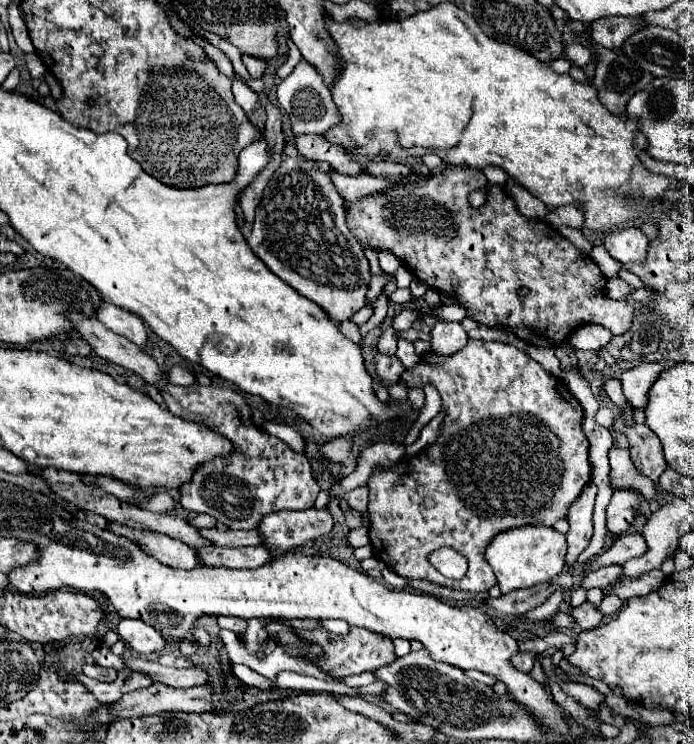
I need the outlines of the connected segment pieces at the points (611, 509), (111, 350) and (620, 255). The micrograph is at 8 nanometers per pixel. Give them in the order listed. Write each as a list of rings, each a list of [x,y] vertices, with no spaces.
[[[615,490],[613,498],[605,510],[607,530],[615,536],[627,532],[635,520],[635,510],[639,506],[639,494],[633,490]]]
[[[69,312],[67,320],[71,320],[75,330],[81,334],[81,338],[85,338],[93,346],[99,358],[129,368],[149,384],[161,380],[161,372],[151,356],[143,354],[139,346],[133,346],[133,342],[125,340],[123,336],[113,334],[97,318],[85,318],[79,312]]]
[[[627,226],[621,230],[613,230],[605,234],[605,250],[619,260],[621,264],[629,264],[629,262],[643,262],[645,254],[647,254],[647,236],[635,228],[635,226]]]

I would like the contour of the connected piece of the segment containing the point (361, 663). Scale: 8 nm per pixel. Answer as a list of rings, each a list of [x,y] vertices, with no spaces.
[[[349,626],[347,634],[331,634],[325,628],[315,628],[315,630],[295,630],[295,634],[307,642],[313,642],[321,646],[323,654],[315,660],[315,664],[327,672],[331,678],[345,678],[351,674],[361,674],[367,670],[377,670],[389,662],[393,662],[397,656],[393,652],[393,642],[379,632],[371,632],[367,628],[359,626]]]

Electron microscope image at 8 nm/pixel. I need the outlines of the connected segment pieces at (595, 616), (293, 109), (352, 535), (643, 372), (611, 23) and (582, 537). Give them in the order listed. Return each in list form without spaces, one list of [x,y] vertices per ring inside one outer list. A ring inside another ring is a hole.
[[[583,602],[581,606],[573,608],[573,618],[575,622],[583,628],[583,630],[591,630],[591,628],[597,628],[603,620],[601,612],[599,612],[599,606],[597,604],[591,604],[591,602]]]
[[[301,58],[299,64],[293,68],[293,72],[285,80],[281,80],[281,84],[277,86],[277,102],[285,110],[289,128],[295,136],[323,134],[325,130],[329,130],[329,126],[333,126],[333,122],[337,122],[337,108],[333,106],[329,88],[325,86],[317,68],[309,64],[305,58]]]
[[[359,526],[359,528],[353,528],[347,532],[345,536],[347,544],[351,548],[359,548],[359,546],[367,546],[369,544],[369,530],[365,526]]]
[[[659,360],[659,362],[649,362],[649,364],[639,364],[631,370],[625,370],[621,374],[623,392],[629,402],[635,408],[644,408],[648,402],[649,388],[665,370],[671,366],[671,360]]]
[[[613,16],[613,18],[601,18],[599,22],[591,24],[593,26],[593,34],[591,40],[603,48],[621,48],[623,42],[639,28],[643,26],[633,26],[633,22],[637,22],[637,18],[621,18],[621,16]]]
[[[589,482],[583,488],[581,496],[577,500],[573,500],[571,506],[569,506],[569,512],[567,512],[567,522],[569,522],[567,564],[569,566],[589,546],[589,540],[591,540],[591,534],[593,534],[593,520],[591,520],[591,516],[593,516],[595,496],[597,496],[597,486],[593,482]]]

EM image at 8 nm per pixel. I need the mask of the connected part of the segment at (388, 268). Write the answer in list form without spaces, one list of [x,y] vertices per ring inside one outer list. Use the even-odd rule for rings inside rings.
[[[380,251],[378,258],[380,267],[385,273],[395,272],[403,264],[399,258],[387,251]]]

